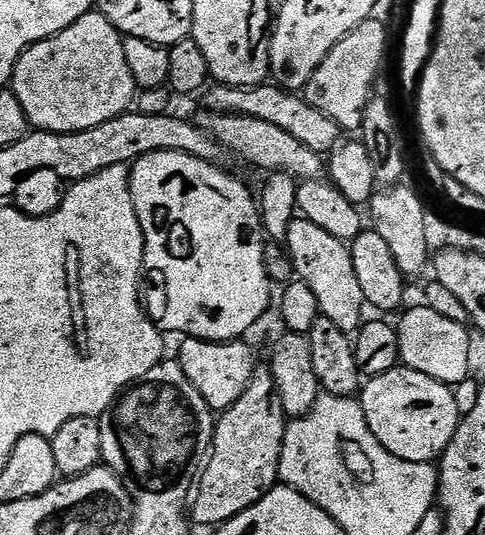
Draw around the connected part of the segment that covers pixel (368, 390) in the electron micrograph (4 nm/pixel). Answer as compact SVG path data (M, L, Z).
M398 367L378 377L370 377L361 386L359 400L363 407L363 415L367 415L367 427L399 459L407 459L415 463L436 462L445 448L451 443L457 426L463 416L455 407L455 395L450 386L431 379L431 375L423 375L423 371Z

